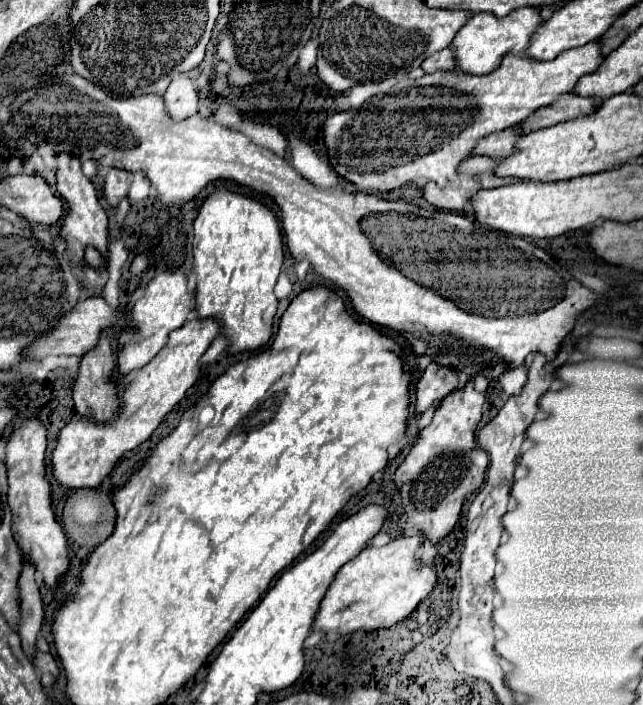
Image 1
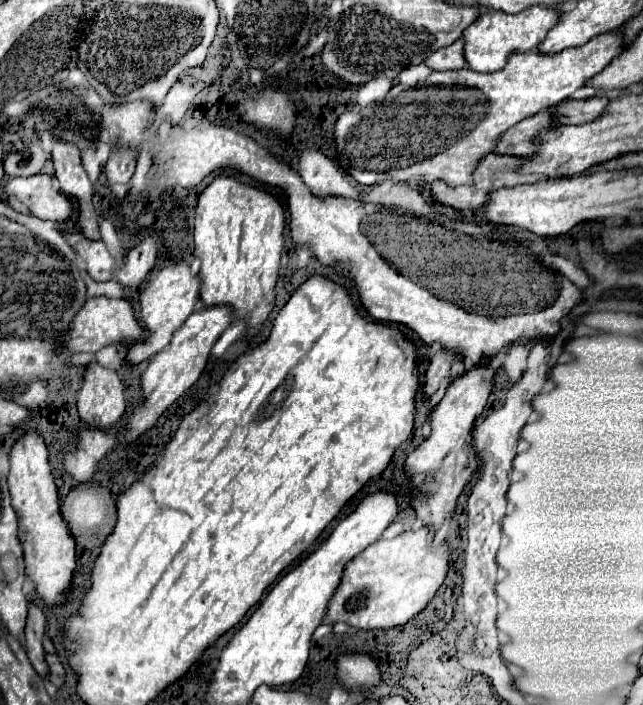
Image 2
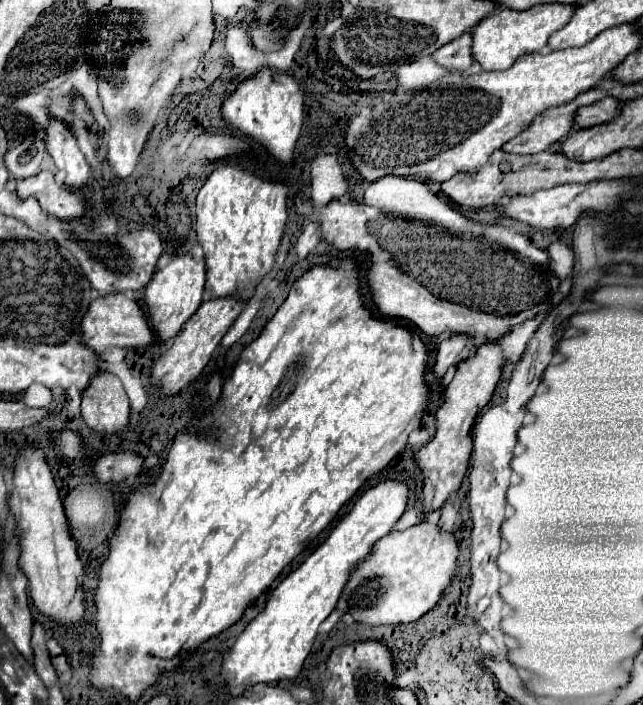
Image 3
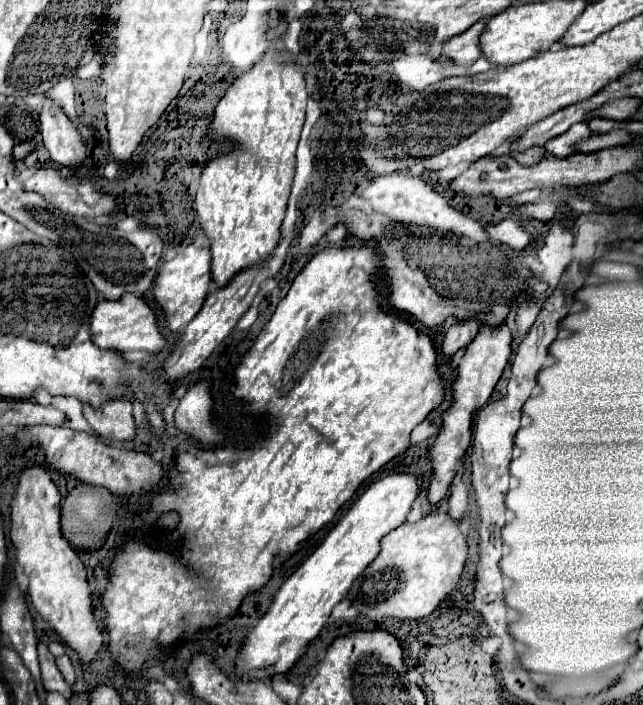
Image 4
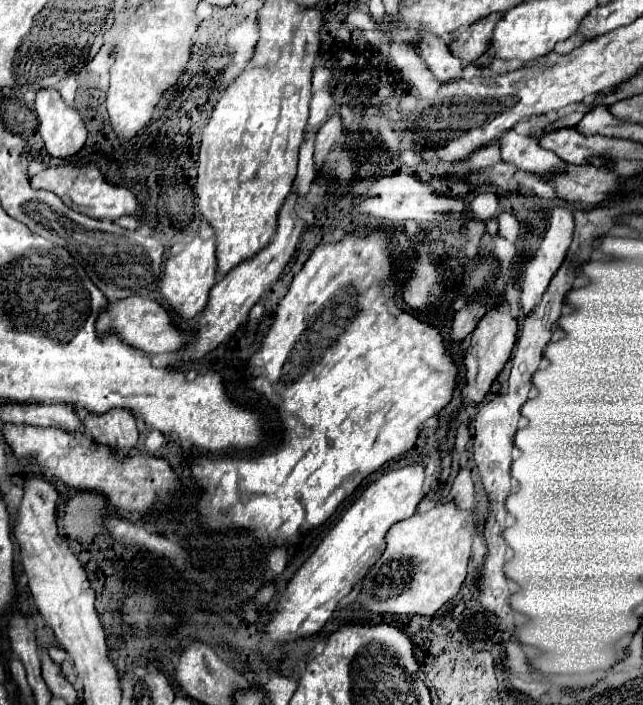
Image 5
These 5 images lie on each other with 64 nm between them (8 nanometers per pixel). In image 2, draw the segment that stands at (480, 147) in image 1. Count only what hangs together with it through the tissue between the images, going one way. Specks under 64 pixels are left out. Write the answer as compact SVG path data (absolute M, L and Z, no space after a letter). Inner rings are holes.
M552 108L538 112L536 116L522 120L520 124L516 124L516 128L508 128L508 132L504 132L504 136L500 136L496 148L492 150L494 154L508 154L508 156L528 156L536 150L536 144L532 142L532 138L542 130L542 128L550 128L556 126L552 122Z

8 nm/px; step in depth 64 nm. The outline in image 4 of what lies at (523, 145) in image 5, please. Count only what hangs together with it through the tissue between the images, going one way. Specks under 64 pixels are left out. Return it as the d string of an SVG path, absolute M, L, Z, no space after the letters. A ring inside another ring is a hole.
M530 148L528 152L522 152L522 154L518 154L518 152L512 152L512 156L514 156L514 158L516 158L520 164L524 164L524 166L530 166L530 164L536 164L536 162L540 160L542 152L544 152L544 148Z

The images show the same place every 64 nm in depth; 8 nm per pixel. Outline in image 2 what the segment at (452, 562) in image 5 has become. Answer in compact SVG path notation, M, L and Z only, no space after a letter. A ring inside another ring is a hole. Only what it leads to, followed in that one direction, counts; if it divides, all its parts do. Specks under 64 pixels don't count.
M428 528L404 532L392 540L378 540L368 546L360 556L352 558L344 576L328 602L322 624L344 622L358 630L394 628L412 620L434 598L448 572L450 548L446 542L432 548Z

